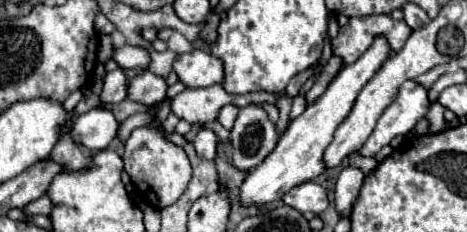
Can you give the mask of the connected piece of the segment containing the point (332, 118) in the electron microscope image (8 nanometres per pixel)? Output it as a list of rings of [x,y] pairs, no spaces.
[[[379,36],[379,38],[375,38],[371,48],[357,62],[341,68],[341,72],[329,82],[325,94],[315,104],[307,106],[307,110],[289,124],[287,132],[277,142],[275,150],[255,170],[251,170],[247,174],[247,178],[243,180],[241,190],[239,190],[241,206],[249,208],[253,204],[269,204],[273,200],[279,200],[291,188],[317,178],[325,170],[323,152],[329,146],[329,142],[333,140],[335,128],[347,118],[347,114],[353,108],[357,94],[361,92],[361,88],[373,78],[373,74],[381,68],[381,64],[389,56],[391,56],[389,44],[385,38]]]

